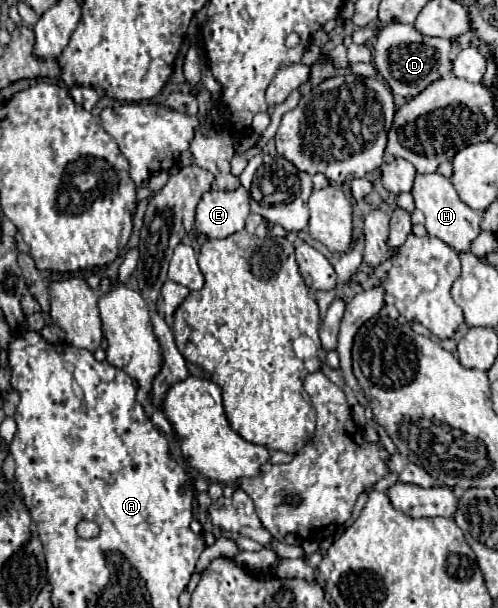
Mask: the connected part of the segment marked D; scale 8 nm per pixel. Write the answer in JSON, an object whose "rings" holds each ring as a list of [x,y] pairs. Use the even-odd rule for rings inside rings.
{"rings":[[[388,24],[382,26],[376,36],[374,66],[378,74],[388,82],[394,94],[402,98],[412,98],[420,94],[432,80],[438,80],[452,70],[452,62],[448,54],[450,54],[450,40],[428,38],[416,32],[412,24]]]}

